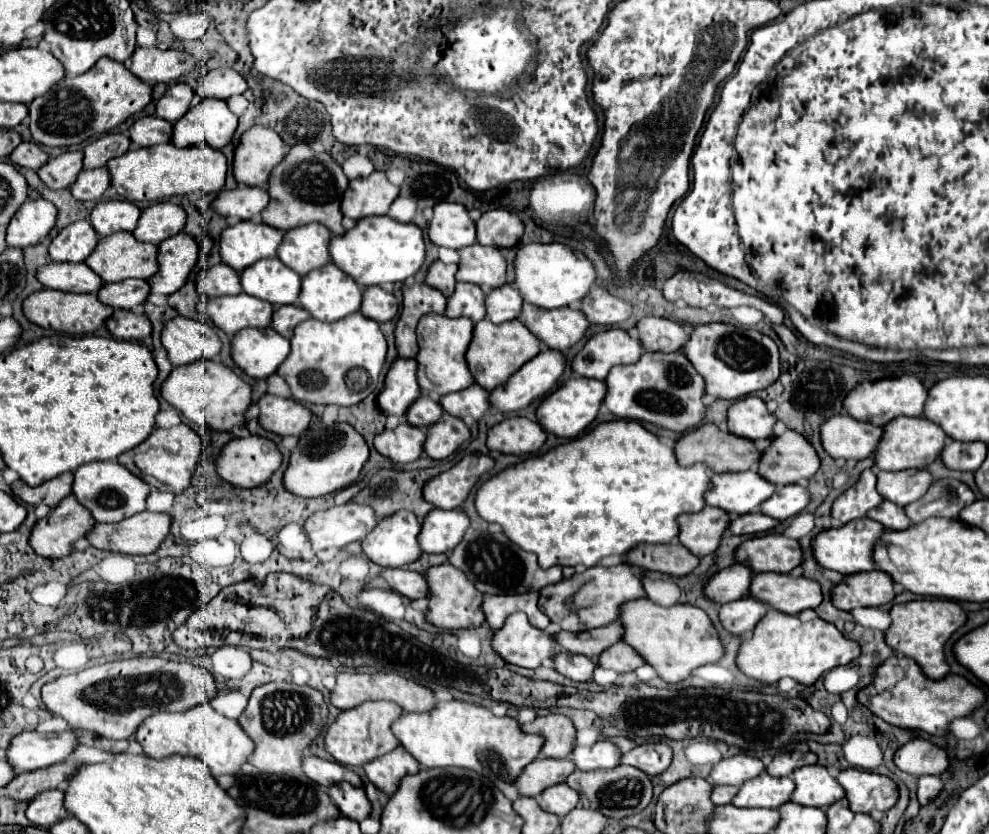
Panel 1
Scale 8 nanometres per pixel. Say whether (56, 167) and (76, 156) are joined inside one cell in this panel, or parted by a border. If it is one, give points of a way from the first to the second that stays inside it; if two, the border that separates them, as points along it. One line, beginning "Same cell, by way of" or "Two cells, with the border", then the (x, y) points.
Same cell, by way of (66, 161)

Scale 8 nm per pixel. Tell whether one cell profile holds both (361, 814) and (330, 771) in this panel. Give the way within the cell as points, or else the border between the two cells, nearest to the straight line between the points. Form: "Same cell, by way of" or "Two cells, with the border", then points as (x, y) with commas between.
Two cells, with the border (328, 789), (331, 786), (334, 786), (335, 784), (340, 784), (343, 782), (348, 782), (349, 784), (352, 784), (356, 787), (363, 787)

